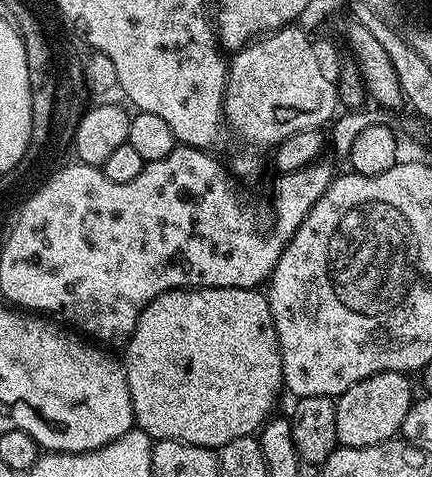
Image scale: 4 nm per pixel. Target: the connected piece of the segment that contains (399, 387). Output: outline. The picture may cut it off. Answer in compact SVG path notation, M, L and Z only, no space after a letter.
M401 371L376 373L348 389L336 399L336 437L344 447L367 447L387 443L401 432L404 417L415 402L416 394Z

